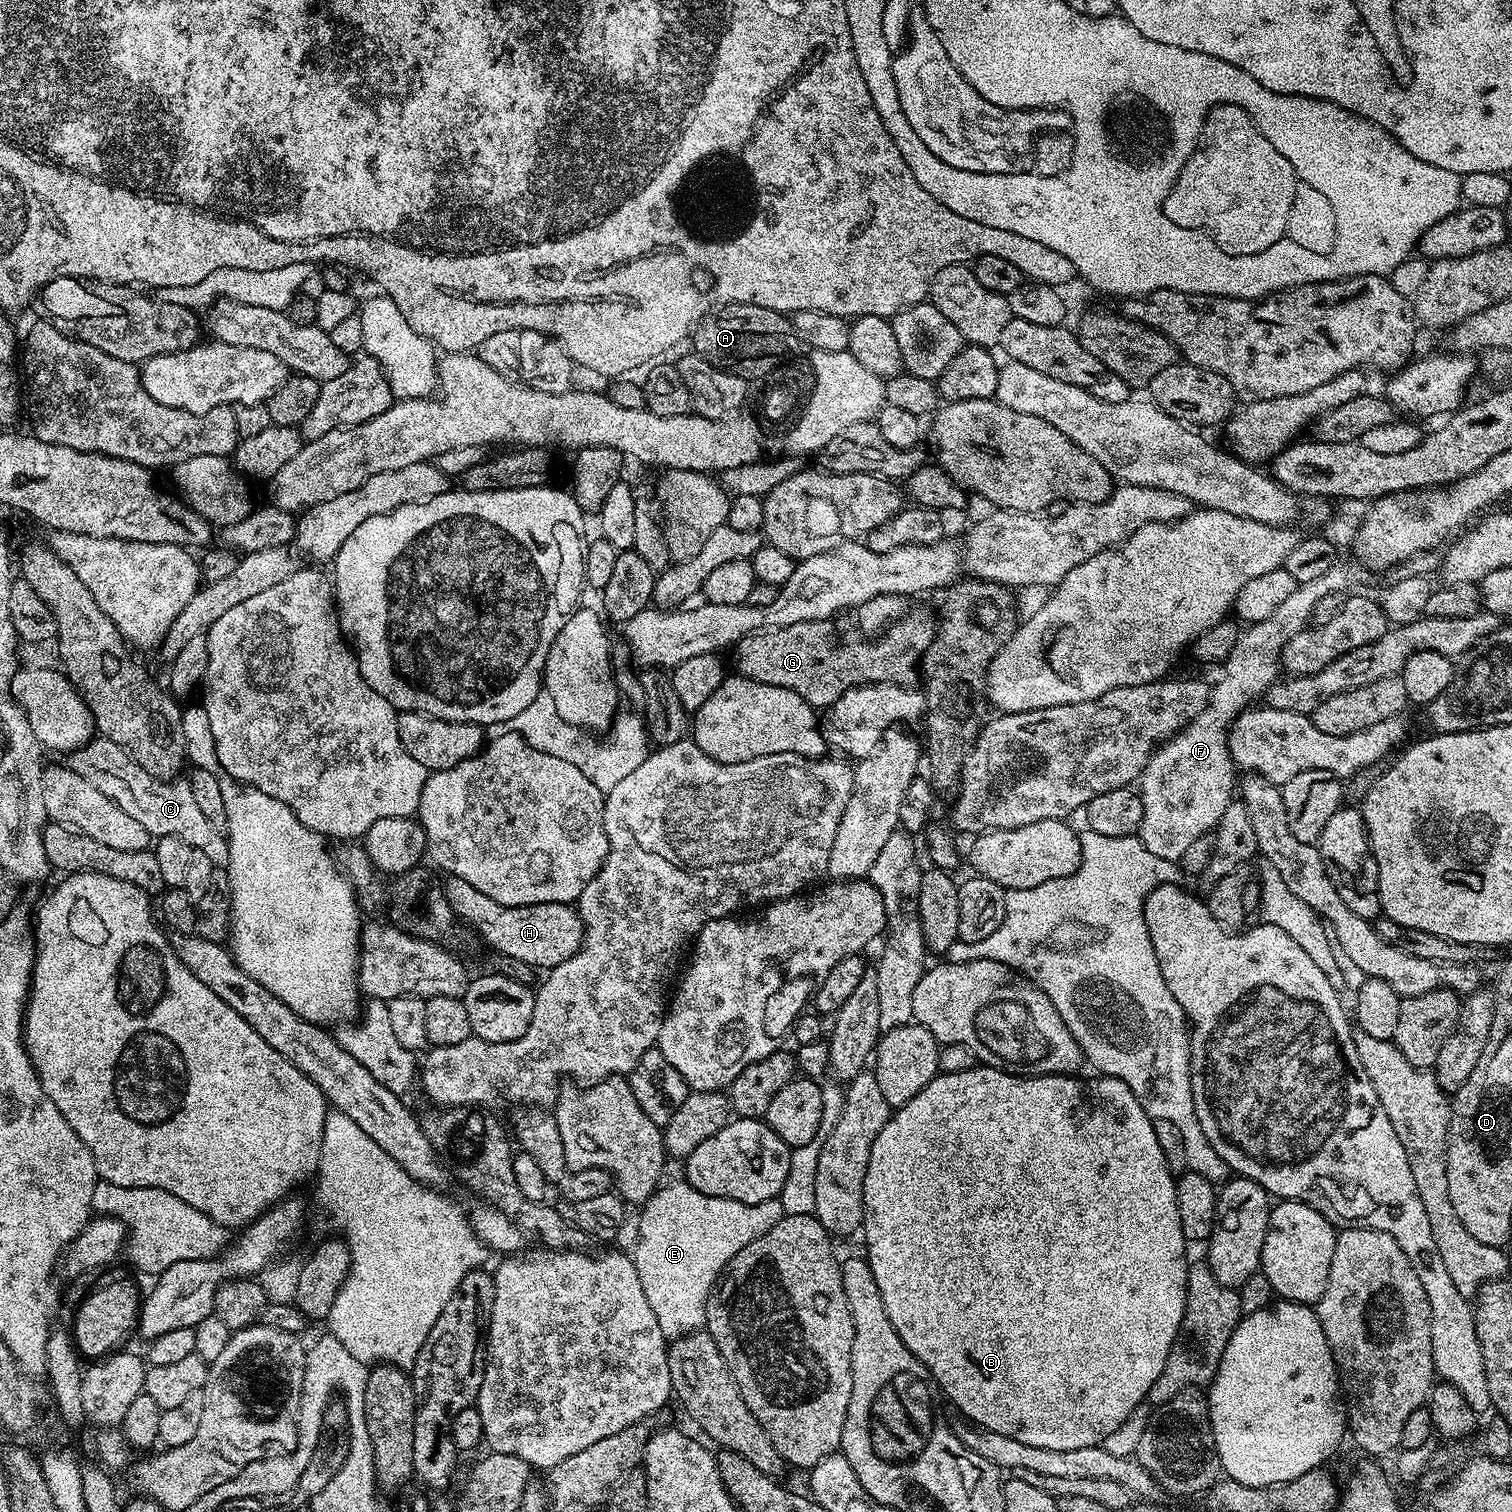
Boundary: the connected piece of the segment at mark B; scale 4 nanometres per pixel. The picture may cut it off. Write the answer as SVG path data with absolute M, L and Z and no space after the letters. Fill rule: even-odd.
M977 1066L970 1070L962 1070L958 1074L940 1072L933 1080L910 1102L895 1109L889 1115L886 1126L878 1130L878 1138L874 1138L874 1146L870 1146L870 1162L866 1166L864 1179L864 1222L862 1237L868 1243L866 1259L872 1267L874 1282L882 1294L882 1302L886 1306L886 1314L898 1330L902 1342L916 1357L924 1363L929 1377L935 1387L948 1395L948 1400L961 1412L961 1417L967 1418L973 1425L989 1432L1006 1434L1010 1438L1018 1438L1018 1442L1026 1442L1026 1446L1046 1446L1046 1450L1078 1450L1078 1446L1094 1446L1103 1444L1106 1434L1118 1430L1126 1418L1134 1410L1134 1406L1145 1403L1150 1386L1162 1374L1162 1366L1166 1366L1166 1358L1176 1341L1180 1323L1184 1317L1184 1303L1188 1297L1188 1266L1189 1257L1184 1257L1186 1241L1182 1234L1182 1218L1178 1214L1178 1198L1176 1197L1177 1177L1166 1166L1166 1157L1158 1147L1158 1137L1154 1134L1154 1121L1146 1114L1140 1104L1140 1099L1122 1082L1113 1076L1097 1075L1097 1080L1075 1080L1075 1075L1061 1074L1059 1076L1013 1076L1011 1072L999 1072L997 1068Z

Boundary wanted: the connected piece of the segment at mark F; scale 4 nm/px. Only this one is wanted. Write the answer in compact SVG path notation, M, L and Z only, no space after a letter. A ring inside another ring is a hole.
M1338 562L1330 566L1322 578L1297 584L1294 594L1278 606L1275 616L1247 625L1241 631L1234 650L1230 650L1230 658L1223 665L1220 681L1211 685L1208 705L1152 753L1140 775L1138 791L1142 802L1142 826L1138 835L1150 854L1178 862L1195 841L1215 829L1222 814L1226 814L1226 806L1234 802L1234 785L1237 783L1237 773L1228 752L1229 729L1240 713L1253 703L1252 696L1263 697L1276 683L1286 642L1309 627L1315 604L1326 595L1347 593L1347 588L1348 572L1343 563Z

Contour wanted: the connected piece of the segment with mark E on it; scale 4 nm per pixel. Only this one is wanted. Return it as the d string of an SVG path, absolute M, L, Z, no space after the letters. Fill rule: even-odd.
M687 1182L657 1187L639 1212L634 1251L638 1279L666 1338L685 1336L705 1327L708 1298L718 1277L747 1244L766 1234L785 1216L779 1199L757 1204L734 1202L725 1196L702 1194Z

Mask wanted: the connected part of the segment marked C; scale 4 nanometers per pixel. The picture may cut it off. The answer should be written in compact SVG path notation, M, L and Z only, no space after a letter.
M96 738L84 747L76 750L67 757L67 767L74 770L74 774L82 774L90 786L102 790L106 798L118 802L130 818L135 818L141 826L154 838L173 835L181 839L193 850L206 854L214 866L224 866L228 863L228 841L225 833L216 828L210 818L202 815L202 810L194 803L194 794L190 791L187 778L161 778L142 770L142 766L135 764L114 742L103 738Z

